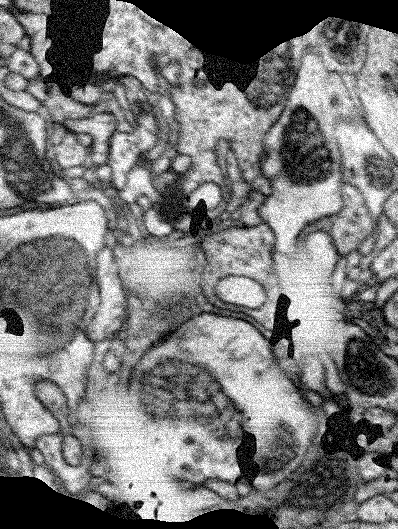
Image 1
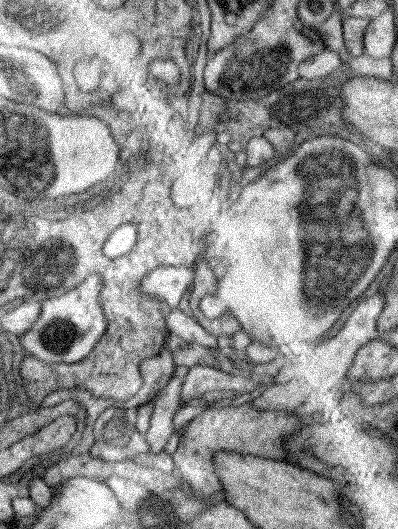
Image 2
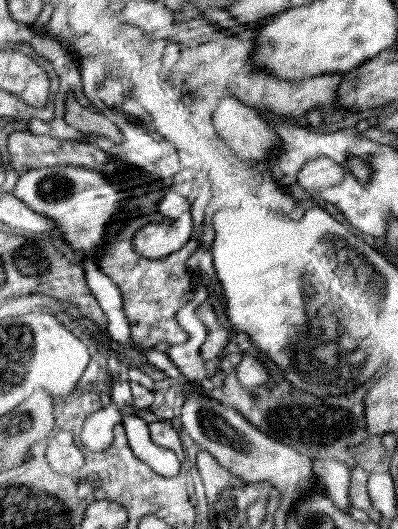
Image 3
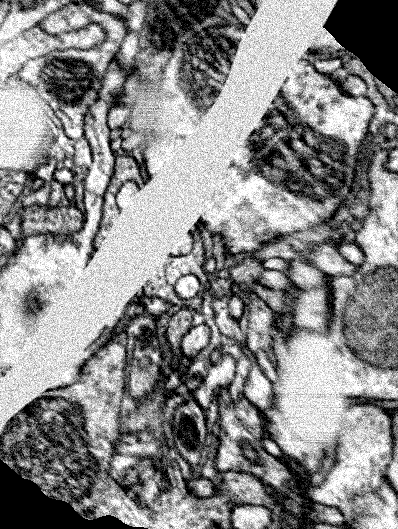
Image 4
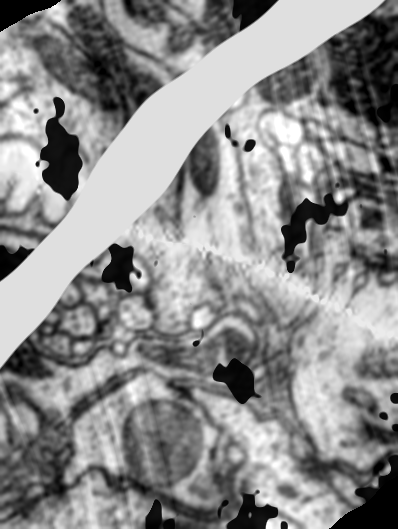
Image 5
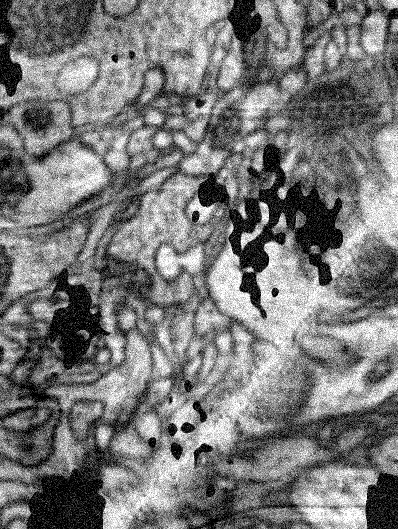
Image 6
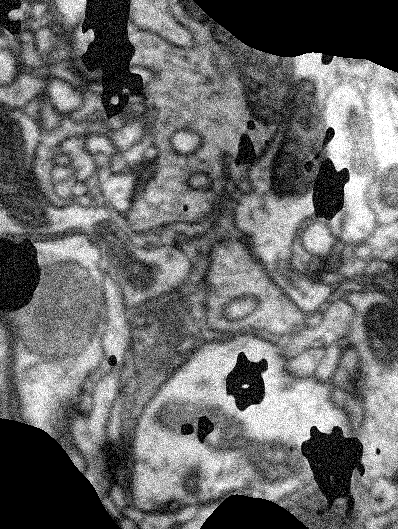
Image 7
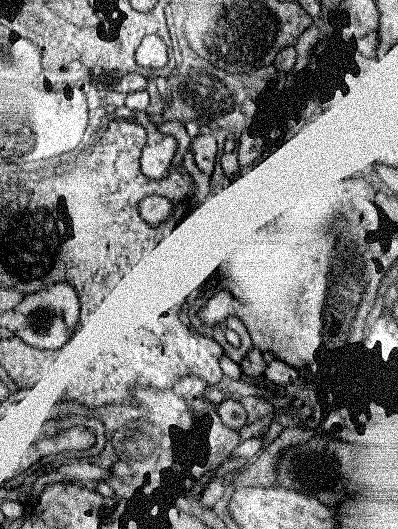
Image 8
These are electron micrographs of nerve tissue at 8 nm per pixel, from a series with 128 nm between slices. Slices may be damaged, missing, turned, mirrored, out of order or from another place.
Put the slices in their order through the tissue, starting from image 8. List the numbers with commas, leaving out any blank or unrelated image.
8, 2, 3, 6, 4, 1, 7, 5

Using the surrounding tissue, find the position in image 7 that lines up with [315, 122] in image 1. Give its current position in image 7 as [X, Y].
[313, 129]

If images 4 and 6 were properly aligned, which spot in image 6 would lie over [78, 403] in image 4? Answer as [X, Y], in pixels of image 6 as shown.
[14, 269]

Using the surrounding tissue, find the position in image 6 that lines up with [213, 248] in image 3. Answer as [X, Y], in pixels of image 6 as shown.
[203, 276]

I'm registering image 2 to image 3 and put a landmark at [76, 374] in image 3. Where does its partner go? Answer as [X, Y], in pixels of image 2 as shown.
[103, 148]

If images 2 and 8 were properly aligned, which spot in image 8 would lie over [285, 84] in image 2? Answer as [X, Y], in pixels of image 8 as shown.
[269, 62]

